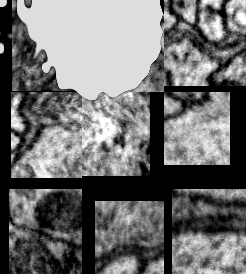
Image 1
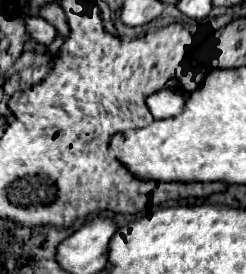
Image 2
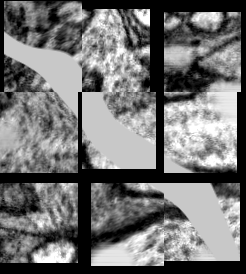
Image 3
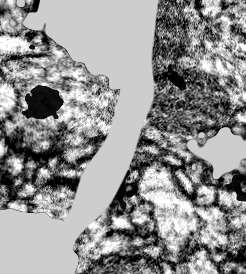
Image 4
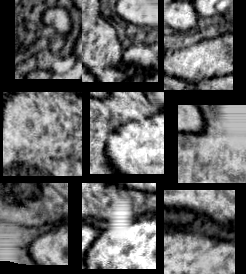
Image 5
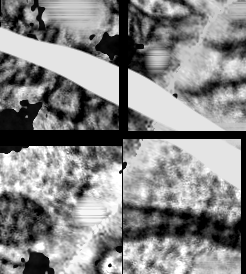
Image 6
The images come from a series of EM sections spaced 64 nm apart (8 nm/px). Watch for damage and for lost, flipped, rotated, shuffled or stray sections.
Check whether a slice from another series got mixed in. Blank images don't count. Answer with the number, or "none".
4

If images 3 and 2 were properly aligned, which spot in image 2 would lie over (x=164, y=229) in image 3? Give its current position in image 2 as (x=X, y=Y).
(x=175, y=231)

